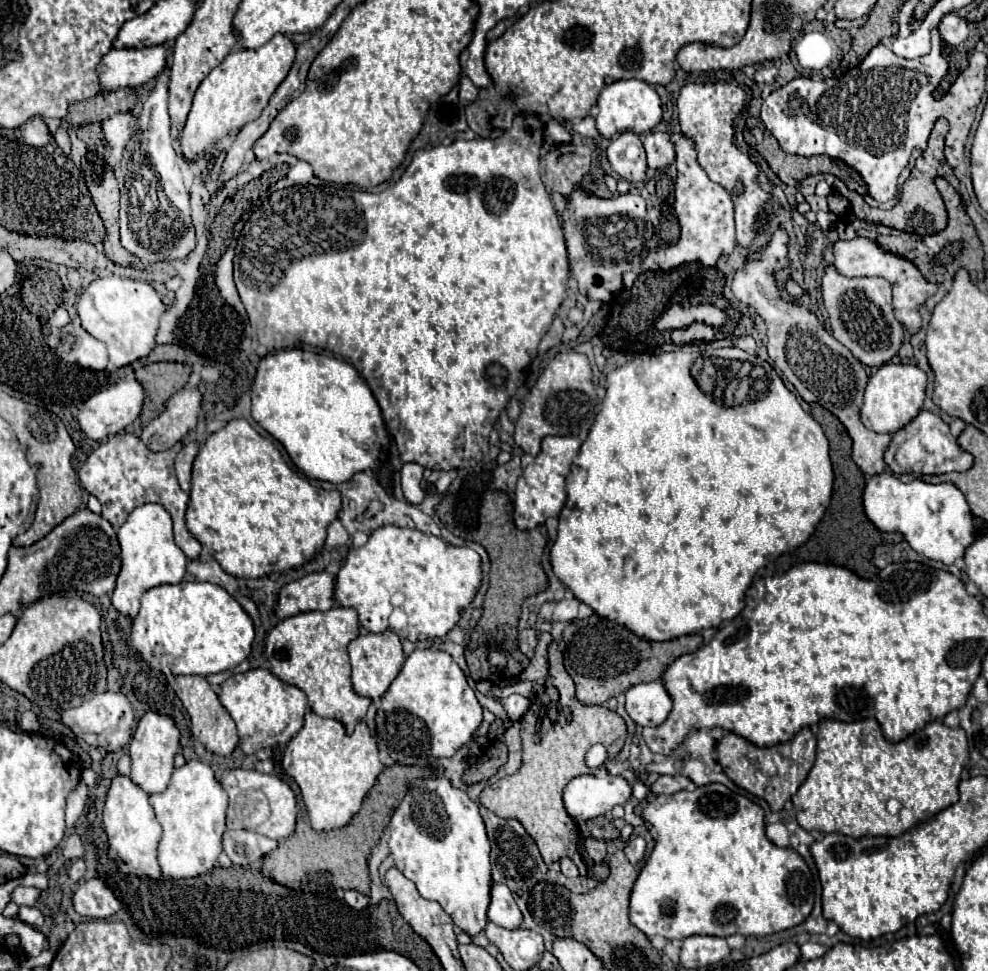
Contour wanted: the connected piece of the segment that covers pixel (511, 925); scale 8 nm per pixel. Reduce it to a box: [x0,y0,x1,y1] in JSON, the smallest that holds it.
[489,883,523,929]

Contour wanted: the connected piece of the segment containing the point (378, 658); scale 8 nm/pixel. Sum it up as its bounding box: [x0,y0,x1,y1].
[349,631,405,699]

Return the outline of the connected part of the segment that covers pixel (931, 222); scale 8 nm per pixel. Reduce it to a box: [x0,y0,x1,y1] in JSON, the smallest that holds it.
[833,119,953,235]

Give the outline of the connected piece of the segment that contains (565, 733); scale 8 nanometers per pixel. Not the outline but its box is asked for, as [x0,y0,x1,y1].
[481,641,627,875]

